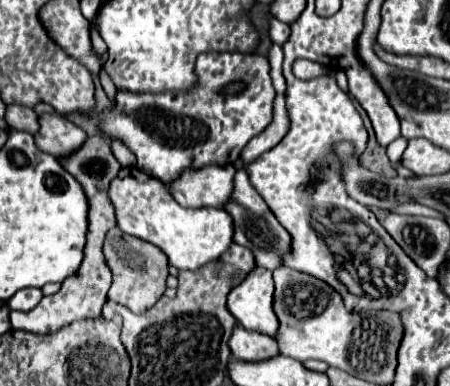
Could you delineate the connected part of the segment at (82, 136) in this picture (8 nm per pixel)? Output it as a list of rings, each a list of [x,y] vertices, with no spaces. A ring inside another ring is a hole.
[[[57,113],[53,115],[41,115],[39,117],[39,133],[35,135],[35,141],[39,143],[39,149],[53,157],[71,157],[79,145],[85,145],[87,133],[71,123],[65,117],[59,117]]]

